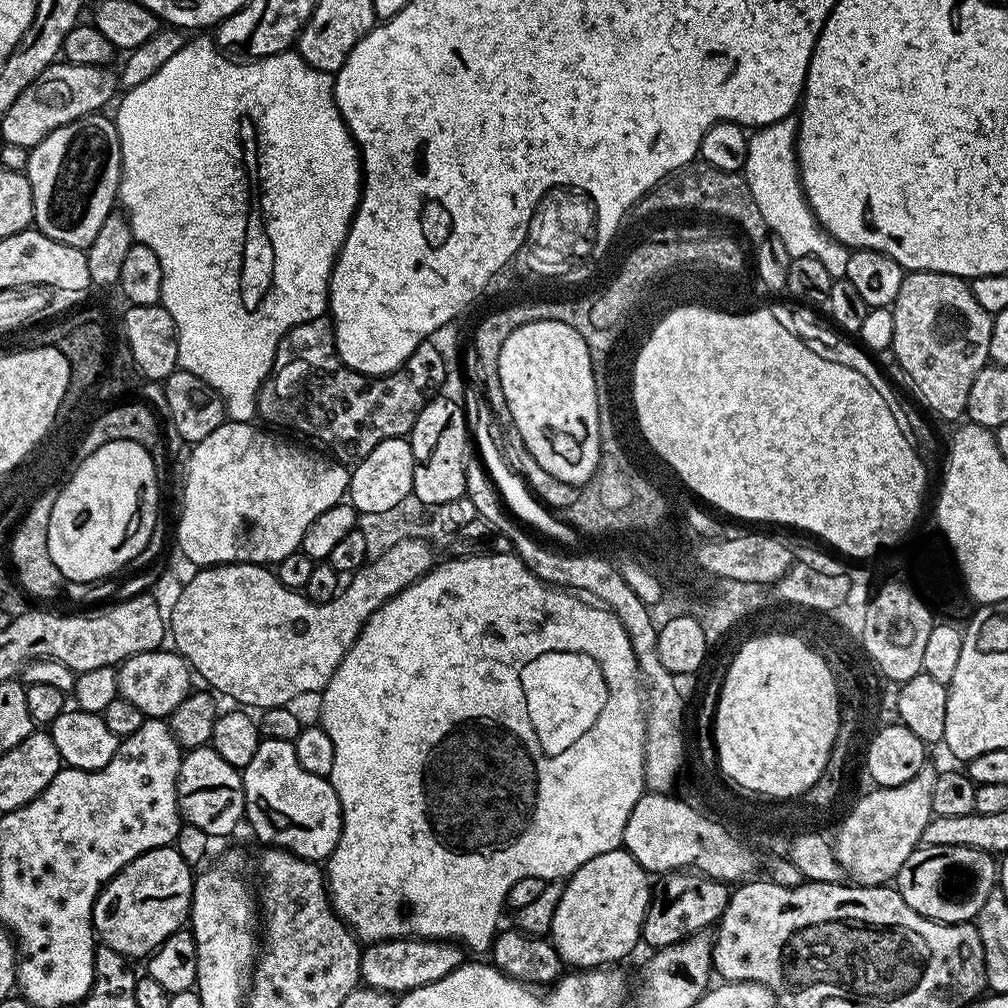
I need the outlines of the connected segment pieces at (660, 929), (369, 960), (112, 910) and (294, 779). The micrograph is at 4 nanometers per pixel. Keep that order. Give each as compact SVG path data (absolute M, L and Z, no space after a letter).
M692 870L670 872L659 877L652 888L652 899L648 901L648 912L644 915L644 925L640 931L643 943L649 944L649 949L665 948L677 944L687 936L694 936L711 929L719 921L721 914L726 910L730 888L725 881L715 880L709 876L702 876Z
M401 938L399 940L378 940L369 943L360 954L360 978L369 988L377 988L383 992L403 994L426 986L430 982L438 982L438 978L446 978L459 964L465 963L466 952L461 945L446 940L425 940L423 938Z
M175 846L155 848L144 852L130 862L116 877L100 889L92 911L92 927L96 929L99 943L105 948L118 950L129 958L147 958L159 948L166 938L185 927L192 910L193 865L187 864Z
M261 739L258 750L254 750L254 758L250 758L250 762L242 770L242 775L246 824L252 827L252 832L261 840L261 845L282 848L304 860L327 861L334 846L338 846L342 830L342 810L331 779L310 774L310 770L302 770L295 743L291 740Z

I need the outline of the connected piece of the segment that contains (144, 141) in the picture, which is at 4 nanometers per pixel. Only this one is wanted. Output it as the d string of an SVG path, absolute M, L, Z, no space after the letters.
M189 39L165 65L146 79L146 82L125 91L119 100L120 105L116 108L116 116L114 115L116 133L120 139L118 200L128 217L133 237L150 250L154 250L154 254L158 254L158 262L162 266L160 303L176 323L176 363L181 368L187 368L190 374L198 374L202 382L214 386L214 390L224 400L228 420L237 420L243 424L255 421L258 416L256 397L259 396L260 388L270 374L280 339L294 326L319 320L325 315L332 267L336 264L336 256L340 252L340 247L344 245L344 239L352 225L352 215L356 213L356 208L360 204L360 149L348 133L346 122L336 105L333 73L310 67L296 50L256 58L251 62L237 62L221 52L211 39Z

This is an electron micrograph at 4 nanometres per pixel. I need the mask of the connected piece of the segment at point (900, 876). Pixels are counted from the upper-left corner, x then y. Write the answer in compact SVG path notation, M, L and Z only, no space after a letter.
M924 844L914 849L910 858L902 862L900 872L894 878L894 887L900 897L910 906L931 920L940 924L967 924L975 921L978 910L986 903L986 898L998 888L998 860L993 853L974 850L970 846L934 846Z

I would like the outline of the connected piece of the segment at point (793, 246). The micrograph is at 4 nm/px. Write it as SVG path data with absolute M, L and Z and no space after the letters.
M790 115L755 129L748 137L748 153L742 175L754 203L758 205L758 210L762 210L762 218L766 218L769 233L786 242L789 254L792 257L818 258L818 262L822 262L822 266L830 270L833 278L843 278L850 250L825 233L816 223L816 216L808 205L808 197L804 195L804 187L800 185L800 164L796 161L797 127L797 117Z

